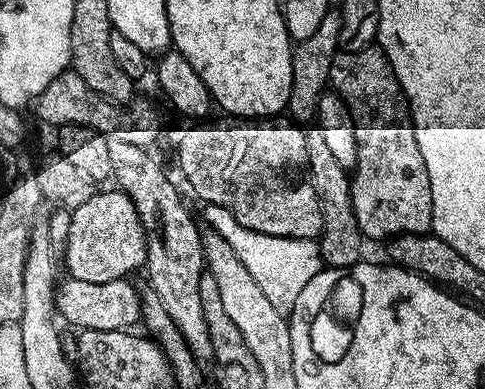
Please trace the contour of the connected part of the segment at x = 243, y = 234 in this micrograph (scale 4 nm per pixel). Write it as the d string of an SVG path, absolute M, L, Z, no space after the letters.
M207 206L207 222L212 231L220 234L237 252L237 260L245 264L245 269L253 276L253 281L265 292L269 304L277 308L285 316L290 315L293 304L297 304L297 295L317 276L319 270L324 269L323 257L319 255L319 244L313 238L282 238L281 236L265 236L261 232L253 232L239 224L228 210L220 206Z

